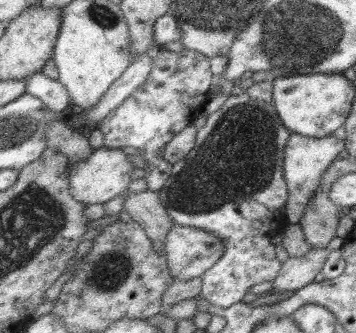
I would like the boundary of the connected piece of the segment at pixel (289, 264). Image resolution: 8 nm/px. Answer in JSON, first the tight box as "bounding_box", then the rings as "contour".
{"bounding_box":[271,247,329,292],"contour":[[[311,247],[302,256],[289,256],[281,262],[278,274],[271,280],[272,288],[278,292],[282,292],[282,290],[295,291],[318,279],[328,253],[329,250],[326,247]]]}

